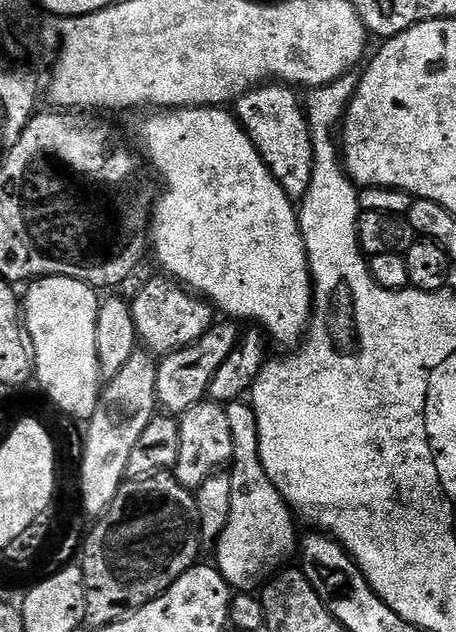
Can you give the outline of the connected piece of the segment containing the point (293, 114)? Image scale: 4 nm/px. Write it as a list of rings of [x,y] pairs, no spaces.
[[[264,84],[248,90],[234,103],[233,113],[253,140],[265,168],[281,184],[293,200],[301,200],[309,192],[313,180],[313,144],[311,126],[307,123],[301,98],[286,84]]]

